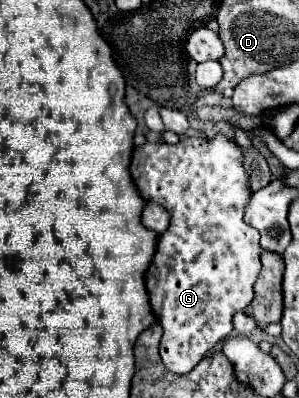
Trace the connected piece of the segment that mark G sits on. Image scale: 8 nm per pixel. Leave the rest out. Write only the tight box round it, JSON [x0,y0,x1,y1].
[130,136,260,374]

